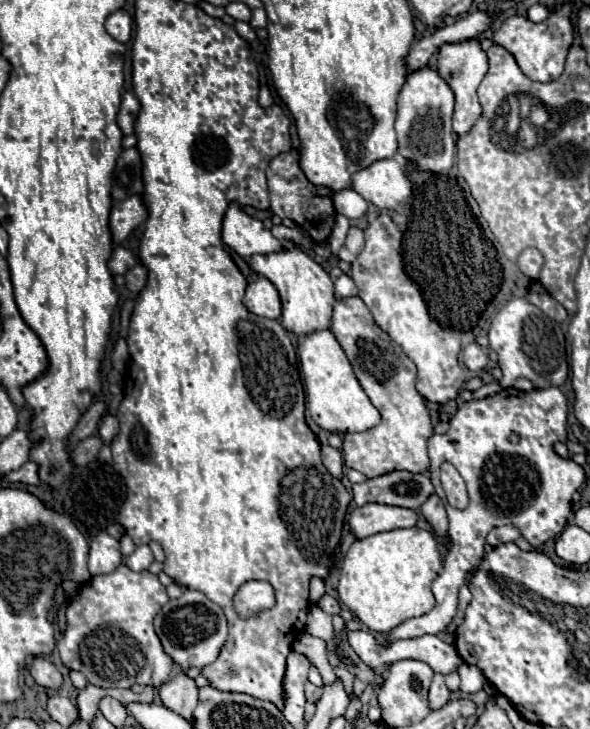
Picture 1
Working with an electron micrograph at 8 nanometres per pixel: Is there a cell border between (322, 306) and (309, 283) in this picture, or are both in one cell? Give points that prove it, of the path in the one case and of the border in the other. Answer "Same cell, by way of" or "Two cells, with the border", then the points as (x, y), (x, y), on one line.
Same cell, by way of (315, 292)

